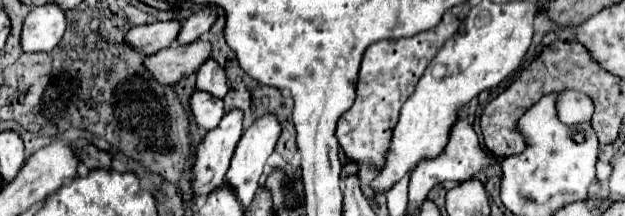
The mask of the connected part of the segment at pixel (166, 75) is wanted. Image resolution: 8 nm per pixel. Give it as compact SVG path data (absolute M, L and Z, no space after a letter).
M196 40L192 44L174 44L158 54L146 58L146 66L154 72L154 78L164 84L176 84L178 80L198 72L198 68L210 58L212 44L208 40Z

